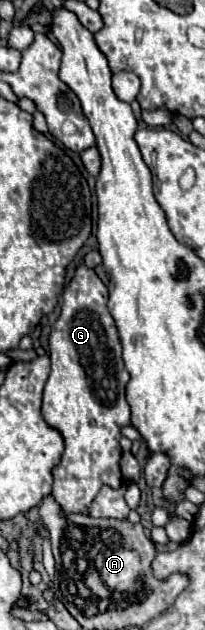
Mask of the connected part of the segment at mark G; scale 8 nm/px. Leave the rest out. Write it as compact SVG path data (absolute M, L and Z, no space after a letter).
M85 265L76 270L73 280L63 290L61 314L55 326L51 328L49 336L49 356L51 356L51 376L43 392L43 418L47 420L47 424L57 428L65 440L65 452L61 456L61 464L53 470L55 482L52 495L66 515L89 514L89 506L103 486L119 488L123 484L119 472L119 460L121 460L119 438L121 438L121 426L131 424L131 410L125 400L125 384L129 380L129 372L125 370L121 358L121 340L115 320L107 310L107 286L101 284L95 271Z

